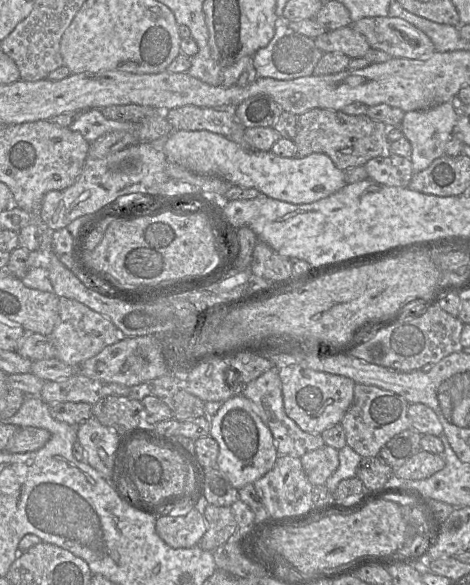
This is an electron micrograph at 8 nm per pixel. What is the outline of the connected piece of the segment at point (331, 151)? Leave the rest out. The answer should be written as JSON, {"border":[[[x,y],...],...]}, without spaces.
{"border":[[[314,108],[297,116],[296,157],[303,158],[312,153],[326,154],[340,170],[364,166],[375,157],[388,156],[390,143],[387,125],[365,115],[348,115],[340,111]]]}

